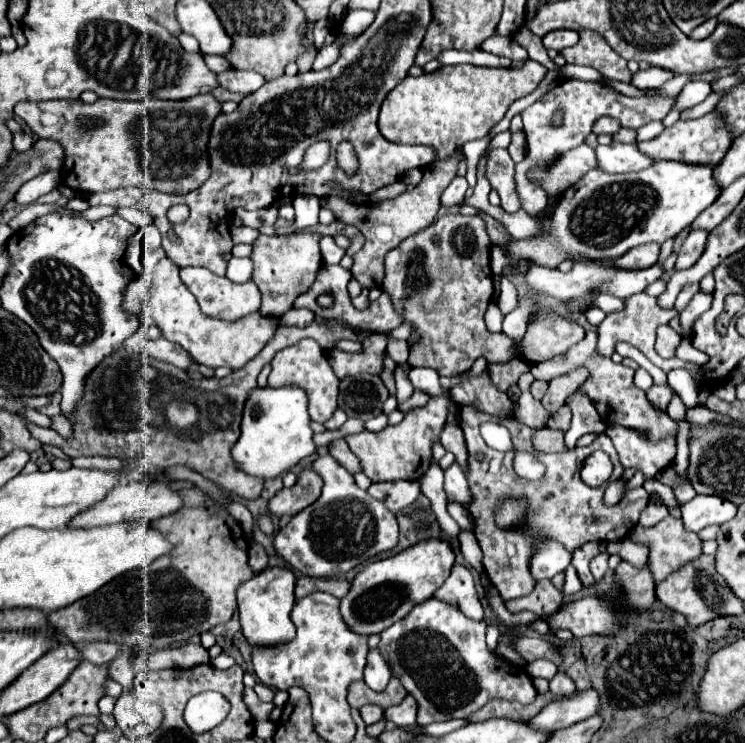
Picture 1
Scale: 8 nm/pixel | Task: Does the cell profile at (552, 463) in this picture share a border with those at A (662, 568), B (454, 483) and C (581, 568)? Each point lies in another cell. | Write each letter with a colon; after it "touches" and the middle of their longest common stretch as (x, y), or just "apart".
A: touches (631, 530)
B: touches (469, 490)
C: touches (590, 542)

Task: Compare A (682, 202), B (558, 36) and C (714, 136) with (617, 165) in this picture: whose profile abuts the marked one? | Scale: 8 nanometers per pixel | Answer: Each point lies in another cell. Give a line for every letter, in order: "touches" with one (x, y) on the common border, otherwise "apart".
A: touches (623, 172)
B: apart
C: touches (643, 154)

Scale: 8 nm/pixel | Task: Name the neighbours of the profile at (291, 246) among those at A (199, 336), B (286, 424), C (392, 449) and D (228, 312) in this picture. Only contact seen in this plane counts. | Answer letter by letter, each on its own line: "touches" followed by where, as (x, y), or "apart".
A: touches (266, 317)
B: apart
C: apart
D: touches (259, 292)

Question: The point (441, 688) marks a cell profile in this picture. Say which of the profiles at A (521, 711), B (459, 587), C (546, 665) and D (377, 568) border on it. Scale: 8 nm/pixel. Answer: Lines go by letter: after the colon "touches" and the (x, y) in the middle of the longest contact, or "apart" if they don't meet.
A: touches (505, 700)
B: touches (457, 608)
C: touches (527, 671)
D: touches (405, 615)

